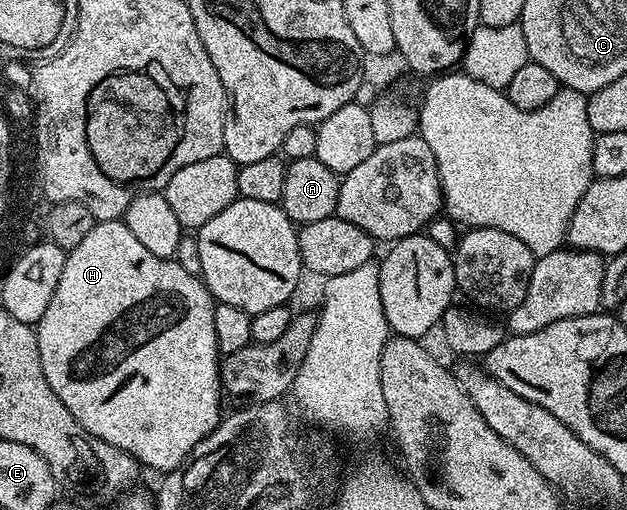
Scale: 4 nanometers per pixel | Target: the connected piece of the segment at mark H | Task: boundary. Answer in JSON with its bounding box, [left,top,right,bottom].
[36,220,223,474]

